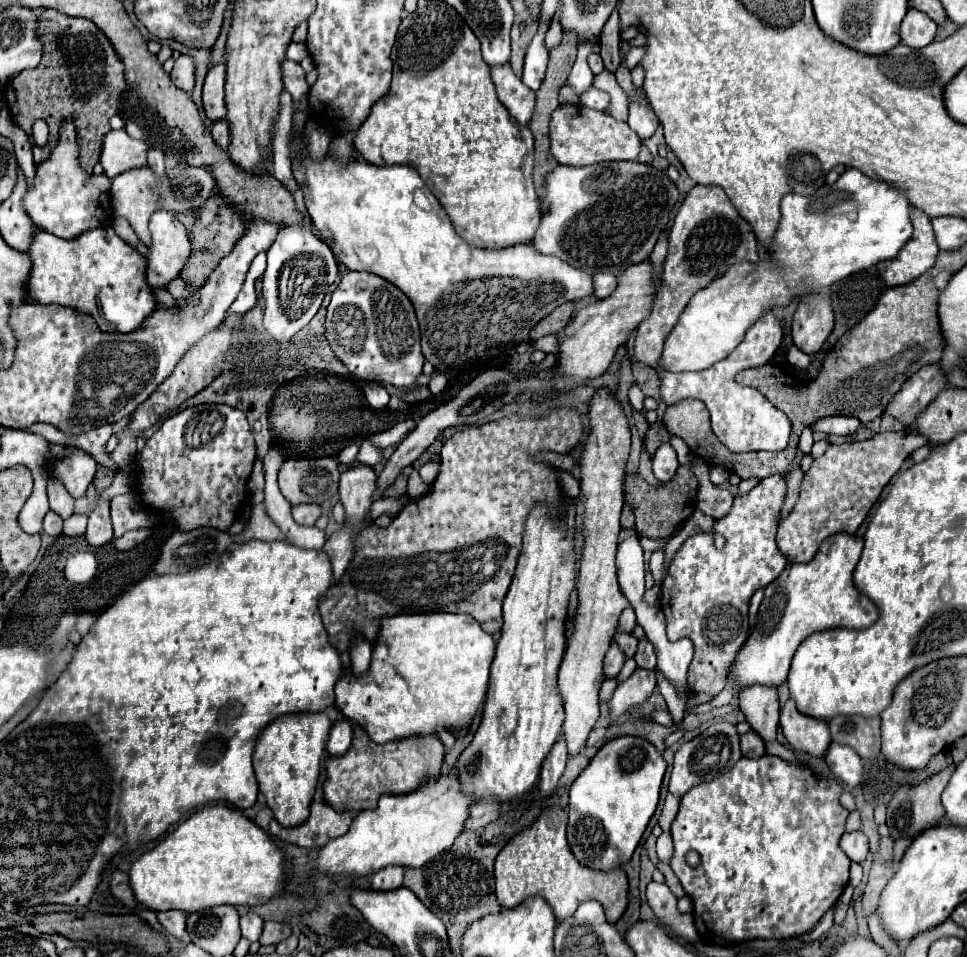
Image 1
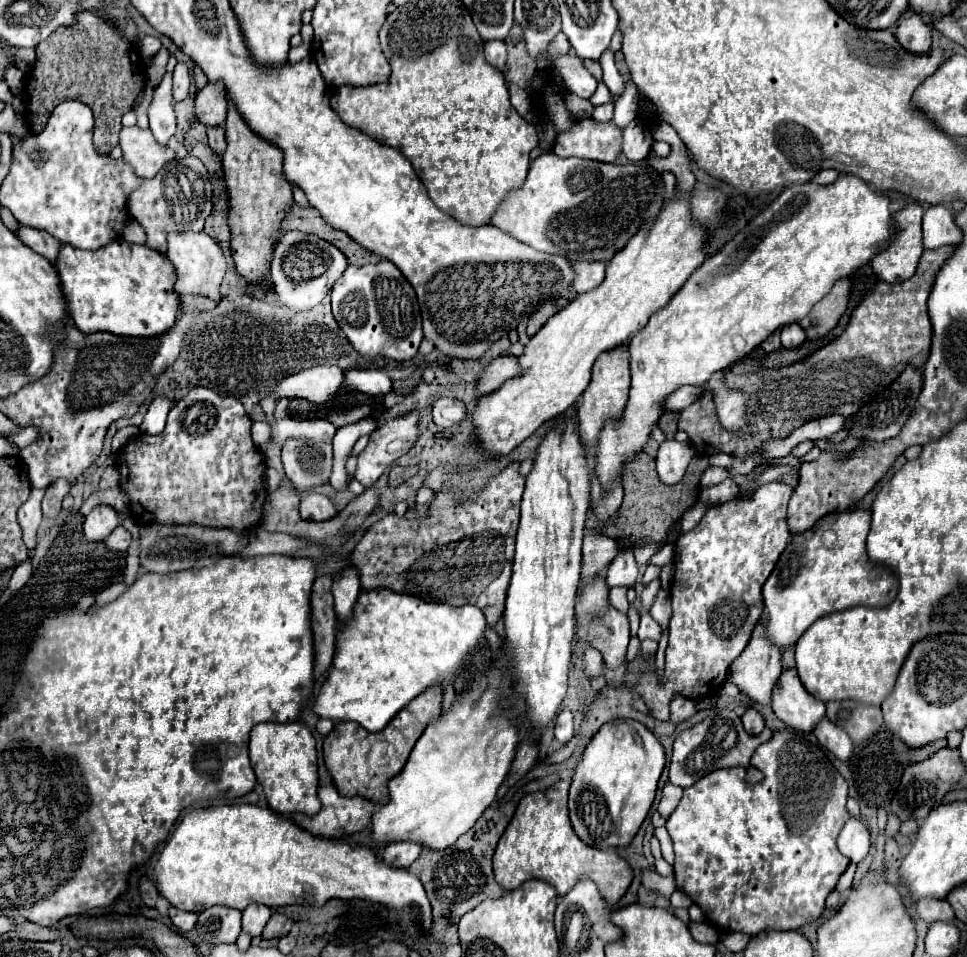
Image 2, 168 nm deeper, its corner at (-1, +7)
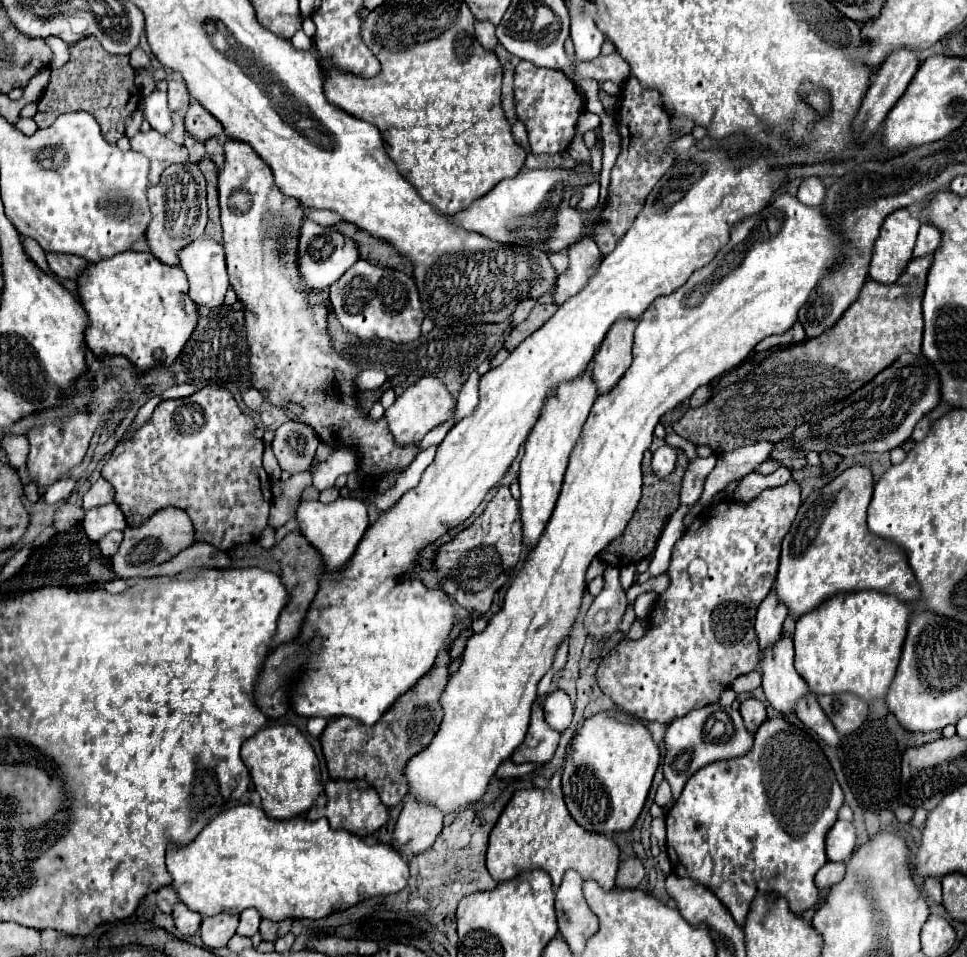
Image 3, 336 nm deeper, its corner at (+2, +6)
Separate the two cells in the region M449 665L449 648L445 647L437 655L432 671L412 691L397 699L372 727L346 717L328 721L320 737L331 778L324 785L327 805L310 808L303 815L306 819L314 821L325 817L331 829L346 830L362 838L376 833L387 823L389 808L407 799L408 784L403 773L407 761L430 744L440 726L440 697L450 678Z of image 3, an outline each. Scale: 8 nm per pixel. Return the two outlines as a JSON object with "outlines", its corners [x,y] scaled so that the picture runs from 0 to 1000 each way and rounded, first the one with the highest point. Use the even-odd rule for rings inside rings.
{"outlines":[[[[460,676],[452,684],[447,701],[426,722],[411,730],[385,760],[358,749],[341,751],[331,770],[341,813],[345,816],[375,816],[384,820],[401,845],[417,840],[422,827],[417,805],[428,788],[445,777],[455,759],[455,728],[465,708],[462,702],[464,695],[464,677]]],[[[342,814],[335,820],[335,829],[338,831],[338,841],[333,844],[321,844],[317,850],[314,850],[313,853],[320,858],[336,854],[342,866],[358,867],[374,876],[389,870],[400,860],[402,845],[396,841],[390,827],[375,816],[345,816]]]]}

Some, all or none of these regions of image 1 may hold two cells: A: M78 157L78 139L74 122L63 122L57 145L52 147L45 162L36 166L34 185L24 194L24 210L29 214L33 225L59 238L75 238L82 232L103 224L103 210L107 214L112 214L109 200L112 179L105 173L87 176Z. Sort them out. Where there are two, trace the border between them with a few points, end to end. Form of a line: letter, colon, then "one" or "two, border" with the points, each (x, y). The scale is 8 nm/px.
A: one

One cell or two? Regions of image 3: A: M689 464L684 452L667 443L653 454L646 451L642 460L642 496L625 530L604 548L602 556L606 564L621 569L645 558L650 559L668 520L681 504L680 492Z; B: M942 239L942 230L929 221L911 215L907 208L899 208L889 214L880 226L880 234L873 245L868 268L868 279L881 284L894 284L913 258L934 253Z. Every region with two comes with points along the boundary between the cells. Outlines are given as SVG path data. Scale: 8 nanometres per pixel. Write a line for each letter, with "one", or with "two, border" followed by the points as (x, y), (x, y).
A: two, border (679, 450), (672, 472), (663, 478), (659, 478), (652, 471), (652, 454)
B: two, border (922, 220), (912, 249), (914, 257)

